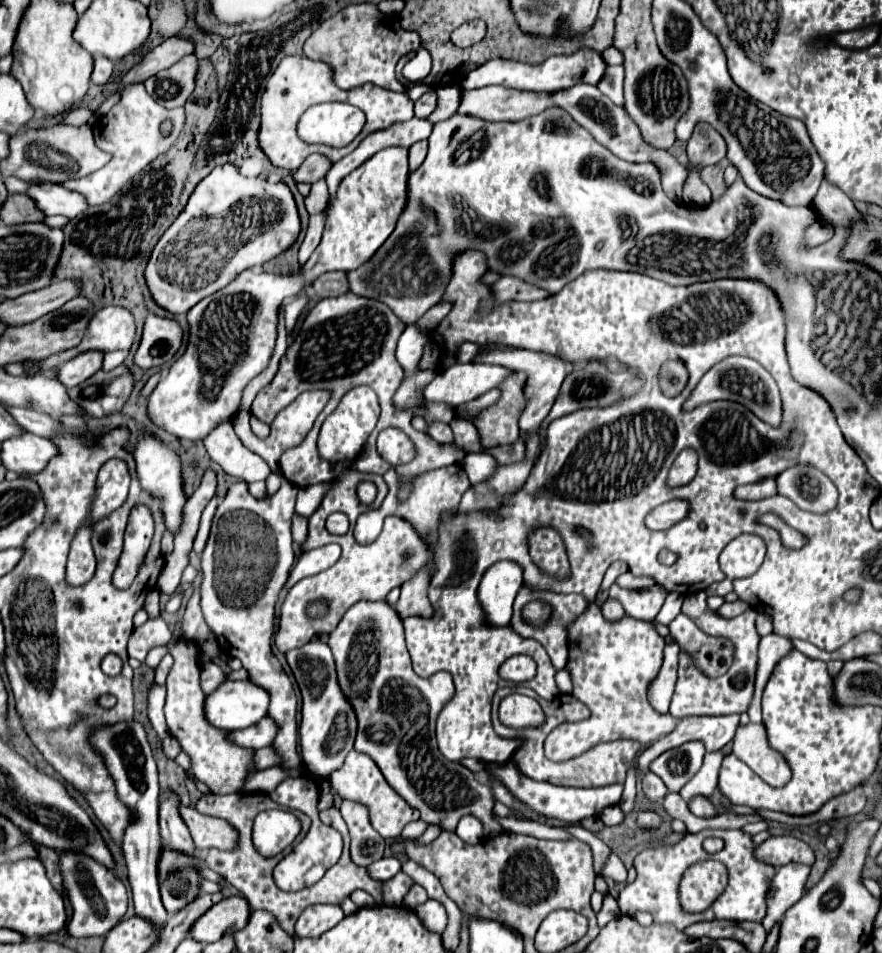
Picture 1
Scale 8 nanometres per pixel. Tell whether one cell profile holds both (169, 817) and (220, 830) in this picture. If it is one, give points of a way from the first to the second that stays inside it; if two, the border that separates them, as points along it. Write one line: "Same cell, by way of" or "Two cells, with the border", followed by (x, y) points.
Two cells, with the border (181, 804), (179, 812), (182, 816), (182, 819), (186, 822), (187, 828), (189, 829), (190, 835), (192, 836), (196, 851)

